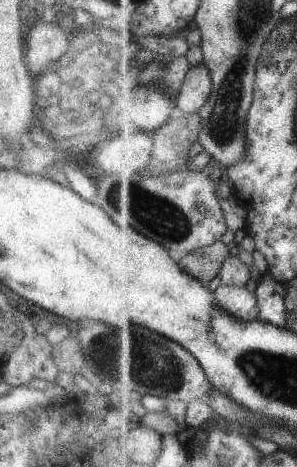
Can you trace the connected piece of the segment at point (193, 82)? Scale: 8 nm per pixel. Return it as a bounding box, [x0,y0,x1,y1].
[176,62,212,116]

